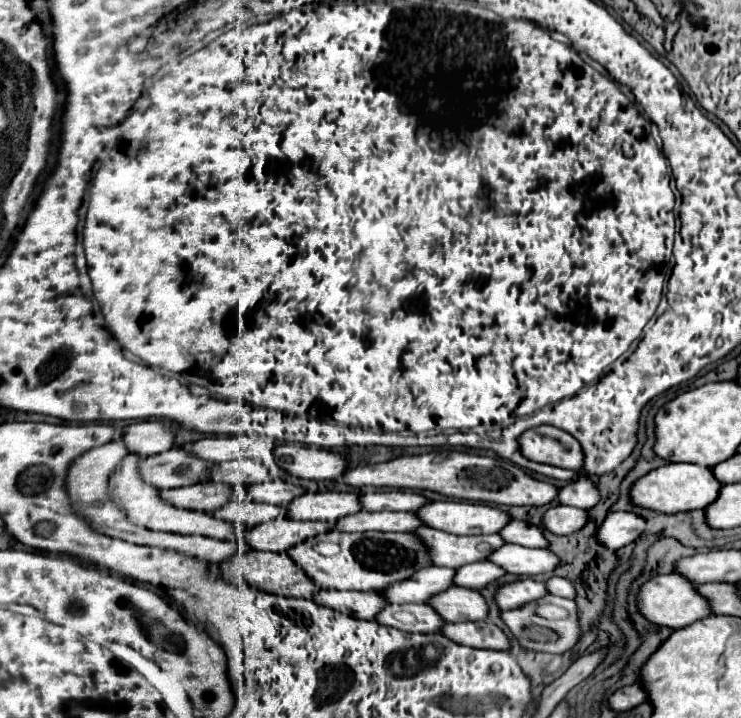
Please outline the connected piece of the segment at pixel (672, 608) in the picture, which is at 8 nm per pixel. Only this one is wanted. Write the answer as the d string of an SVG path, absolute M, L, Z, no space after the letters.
M671 572L671 574L665 574L665 576L651 578L641 588L639 606L641 606L641 612L649 620L653 620L653 622L657 622L661 626L671 626L671 628L685 628L685 626L701 620L701 618L711 616L709 598L699 594L697 586L689 578L683 578L679 572Z

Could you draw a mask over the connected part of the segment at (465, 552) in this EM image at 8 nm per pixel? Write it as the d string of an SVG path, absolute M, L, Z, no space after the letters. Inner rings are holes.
M427 526L415 530L415 534L419 534L419 538L429 546L435 566L449 566L449 568L487 560L487 556L493 554L493 550L507 544L499 534L455 536Z

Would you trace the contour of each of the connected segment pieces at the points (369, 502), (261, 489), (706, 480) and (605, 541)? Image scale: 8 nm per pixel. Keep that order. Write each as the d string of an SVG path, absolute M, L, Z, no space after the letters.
M391 490L391 492L365 492L361 496L363 510L377 512L377 510L419 510L421 506L429 504L431 500L419 492L405 492L405 490Z
M283 480L277 482L267 482L267 484L253 484L247 488L249 490L249 498L255 502L269 502L269 504L289 504L291 498L299 498L303 492L307 492L301 486L295 484L287 484Z
M677 462L677 464L661 466L657 470L653 470L651 474L643 476L641 480L637 480L631 490L631 500L643 508L653 508L659 512L675 514L675 512L687 512L687 510L697 510L697 508L709 506L709 502L717 500L721 486L723 484L713 474L711 466Z
M613 512L597 530L597 538L603 546L619 550L625 544L635 542L643 532L647 532L647 528L649 522L635 512Z

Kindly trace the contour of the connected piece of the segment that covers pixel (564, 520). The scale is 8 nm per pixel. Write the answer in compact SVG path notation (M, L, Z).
M557 506L545 514L545 530L553 534L573 534L581 530L589 520L589 512L573 506Z

